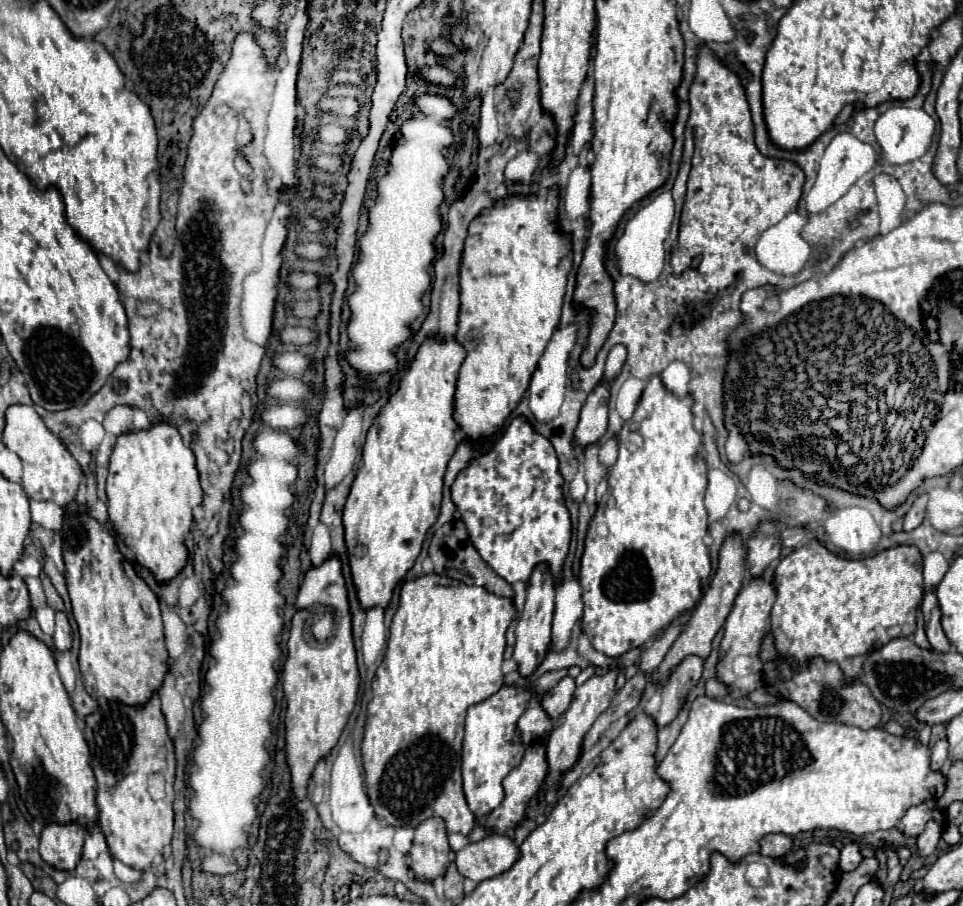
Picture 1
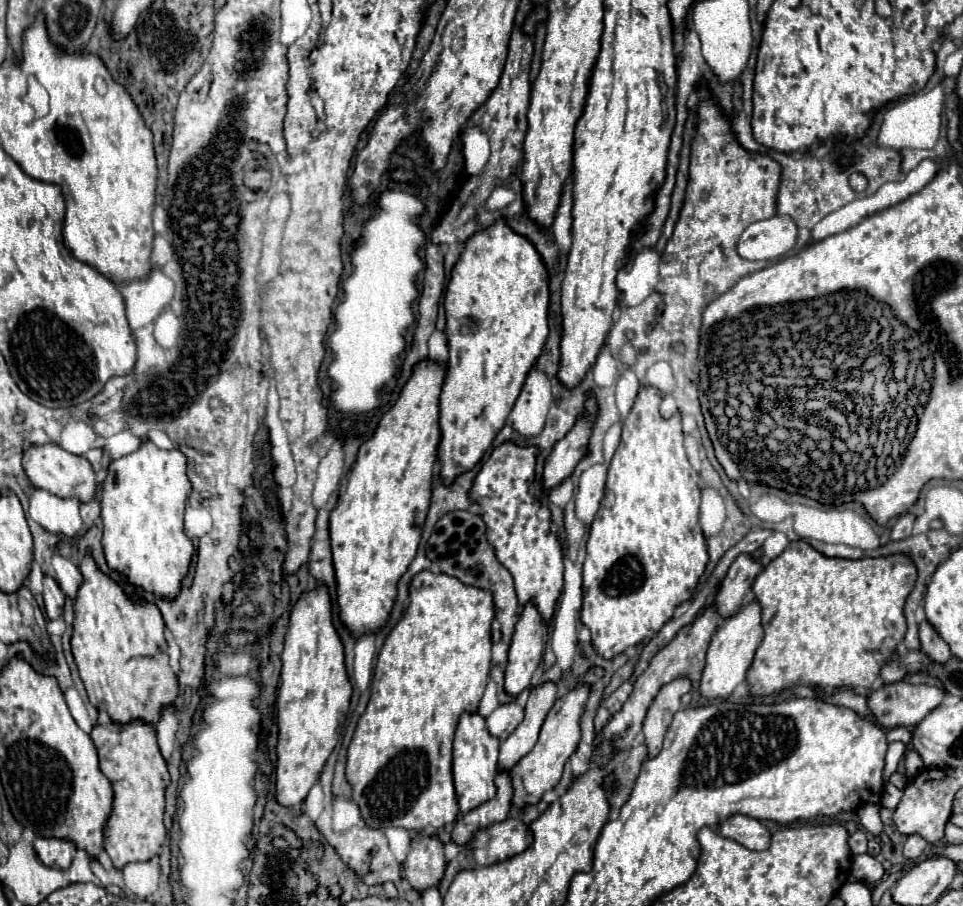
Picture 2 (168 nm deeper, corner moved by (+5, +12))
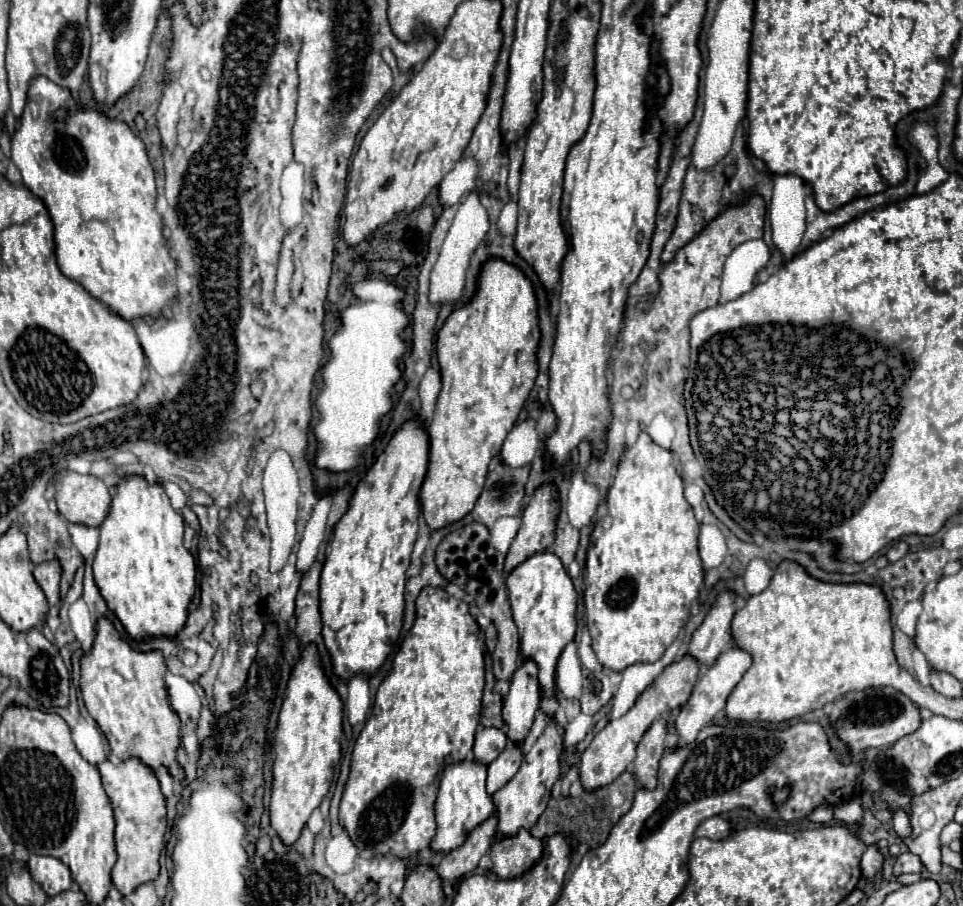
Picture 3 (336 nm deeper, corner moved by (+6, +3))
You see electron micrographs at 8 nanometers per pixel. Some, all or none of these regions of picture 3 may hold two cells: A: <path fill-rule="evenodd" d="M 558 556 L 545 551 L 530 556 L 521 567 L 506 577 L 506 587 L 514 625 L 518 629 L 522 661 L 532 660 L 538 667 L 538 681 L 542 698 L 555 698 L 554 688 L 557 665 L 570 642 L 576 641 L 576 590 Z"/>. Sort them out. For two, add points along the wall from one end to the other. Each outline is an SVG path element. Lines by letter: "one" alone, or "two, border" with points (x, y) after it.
A: one

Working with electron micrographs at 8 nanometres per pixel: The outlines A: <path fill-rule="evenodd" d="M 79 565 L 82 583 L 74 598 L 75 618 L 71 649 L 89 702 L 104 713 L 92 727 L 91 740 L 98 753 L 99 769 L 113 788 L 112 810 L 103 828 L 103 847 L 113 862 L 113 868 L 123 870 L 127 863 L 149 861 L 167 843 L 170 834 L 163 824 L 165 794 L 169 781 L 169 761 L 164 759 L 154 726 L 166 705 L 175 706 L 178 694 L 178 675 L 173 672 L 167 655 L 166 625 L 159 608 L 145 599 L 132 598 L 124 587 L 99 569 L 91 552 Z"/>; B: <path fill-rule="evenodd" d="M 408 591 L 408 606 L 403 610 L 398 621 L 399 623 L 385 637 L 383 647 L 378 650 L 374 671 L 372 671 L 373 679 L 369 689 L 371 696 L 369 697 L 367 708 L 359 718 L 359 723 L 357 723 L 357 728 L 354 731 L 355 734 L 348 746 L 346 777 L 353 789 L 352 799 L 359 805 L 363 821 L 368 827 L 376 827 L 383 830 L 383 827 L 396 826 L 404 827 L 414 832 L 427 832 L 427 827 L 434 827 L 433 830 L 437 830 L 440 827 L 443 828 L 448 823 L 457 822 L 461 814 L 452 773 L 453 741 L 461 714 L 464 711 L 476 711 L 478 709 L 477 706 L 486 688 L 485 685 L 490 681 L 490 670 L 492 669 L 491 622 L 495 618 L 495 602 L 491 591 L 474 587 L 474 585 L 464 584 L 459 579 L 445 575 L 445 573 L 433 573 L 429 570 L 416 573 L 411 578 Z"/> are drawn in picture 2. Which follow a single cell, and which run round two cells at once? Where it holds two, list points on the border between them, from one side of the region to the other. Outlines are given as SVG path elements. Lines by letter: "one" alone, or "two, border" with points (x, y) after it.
A: two, border (106, 717), (124, 723), (140, 718), (154, 725)
B: one

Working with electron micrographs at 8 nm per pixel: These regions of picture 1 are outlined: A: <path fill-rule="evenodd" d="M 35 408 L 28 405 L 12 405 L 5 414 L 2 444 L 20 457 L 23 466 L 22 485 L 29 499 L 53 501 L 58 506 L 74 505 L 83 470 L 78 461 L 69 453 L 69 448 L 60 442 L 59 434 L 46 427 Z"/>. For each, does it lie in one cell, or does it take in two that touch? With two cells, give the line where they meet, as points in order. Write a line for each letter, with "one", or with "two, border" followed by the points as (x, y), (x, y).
A: one

